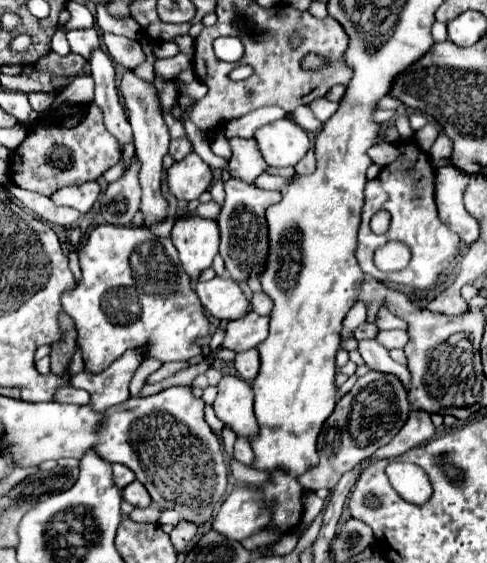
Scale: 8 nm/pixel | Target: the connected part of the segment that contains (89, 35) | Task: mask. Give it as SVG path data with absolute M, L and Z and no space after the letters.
M78 28L78 30L68 30L68 42L72 52L90 58L90 48L98 48L100 40L94 28Z

